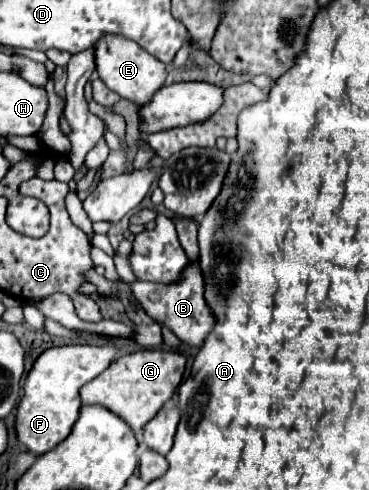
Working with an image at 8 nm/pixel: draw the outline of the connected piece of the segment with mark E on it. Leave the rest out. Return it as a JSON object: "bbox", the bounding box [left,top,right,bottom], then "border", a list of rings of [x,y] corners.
{"bbox":[94,34,168,106],"border":[[[108,34],[94,48],[96,48],[96,70],[100,74],[100,80],[122,98],[138,106],[144,106],[164,86],[168,76],[166,66],[154,56],[150,56],[146,50],[142,50],[136,42],[124,40],[122,36]]]}

